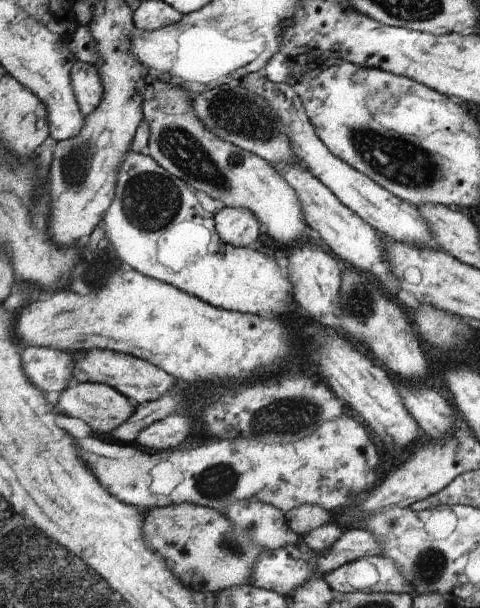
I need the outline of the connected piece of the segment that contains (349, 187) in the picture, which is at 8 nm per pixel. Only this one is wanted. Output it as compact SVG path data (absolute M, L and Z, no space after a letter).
M260 71L247 73L236 83L244 89L250 90L253 94L261 95L268 101L270 107L277 113L277 118L280 118L280 121L284 123L284 131L288 133L288 139L292 142L292 151L298 160L309 172L313 173L313 176L316 176L324 185L332 189L336 196L367 224L372 225L381 235L393 240L405 241L420 247L438 248L428 224L421 218L416 205L395 196L386 188L381 188L381 185L377 184L371 177L365 176L365 173L359 172L329 150L316 132L316 127L307 115L303 101L295 93L292 85L288 85L286 82L274 83Z

